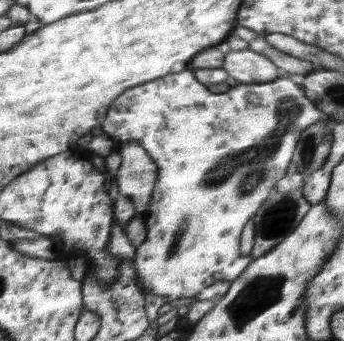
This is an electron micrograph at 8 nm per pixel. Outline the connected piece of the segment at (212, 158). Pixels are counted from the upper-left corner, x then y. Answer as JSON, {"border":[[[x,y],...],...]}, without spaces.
{"border":[[[183,70],[177,76],[175,74],[167,74],[167,78],[159,78],[147,84],[137,85],[133,90],[127,90],[110,105],[110,110],[106,114],[106,120],[102,122],[103,134],[107,134],[109,138],[113,138],[115,149],[123,146],[125,142],[133,142],[137,140],[141,145],[146,147],[147,153],[154,158],[158,166],[158,182],[157,188],[154,189],[153,204],[150,210],[144,215],[147,237],[142,245],[136,248],[135,272],[137,272],[139,286],[143,284],[142,290],[147,293],[163,295],[168,298],[169,303],[177,304],[182,301],[191,301],[192,298],[201,293],[203,289],[214,285],[215,282],[229,280],[234,282],[253,260],[251,256],[243,256],[241,252],[242,233],[245,227],[252,220],[259,208],[267,202],[267,196],[271,194],[273,184],[277,182],[277,152],[289,152],[289,138],[297,136],[297,132],[305,132],[305,128],[311,125],[319,124],[319,121],[326,122],[322,112],[306,97],[306,91],[299,85],[299,82],[293,82],[289,78],[277,77],[274,81],[261,82],[255,84],[239,84],[235,88],[231,88],[229,92],[223,94],[213,94],[209,92],[203,84],[199,84],[193,76],[191,70]]]}

